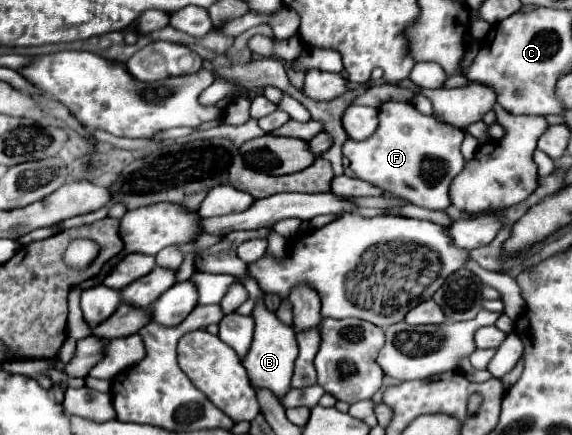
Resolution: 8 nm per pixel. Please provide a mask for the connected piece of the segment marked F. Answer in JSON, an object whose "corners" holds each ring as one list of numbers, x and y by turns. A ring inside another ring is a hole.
{"corners":[[387,101,379,107,379,127,375,135,365,141,347,139,343,155,351,161,349,169,355,177,371,181,381,189,411,201,417,207,443,211,449,203,449,183,463,169,465,159,459,151,463,131,437,121,435,117,421,115,411,103]]}

